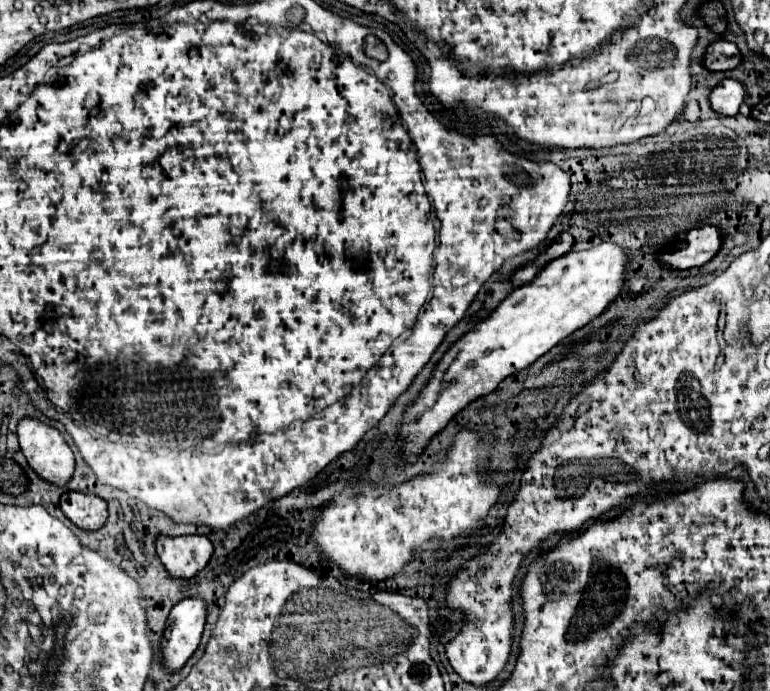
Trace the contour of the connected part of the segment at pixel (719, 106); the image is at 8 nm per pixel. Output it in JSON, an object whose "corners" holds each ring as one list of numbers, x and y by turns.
{"corners":[[726,78,722,80,708,96,708,102,710,102,710,108,718,114,724,114,724,116,736,116,738,114,738,108,740,104,744,102,746,98,746,92,742,88,742,84,738,84,736,80,732,78]]}

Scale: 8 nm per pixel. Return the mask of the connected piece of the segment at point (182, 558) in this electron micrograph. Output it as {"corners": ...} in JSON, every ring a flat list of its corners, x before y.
{"corners":[[158,536,156,552,172,578,194,578,212,558,212,544,206,536]]}

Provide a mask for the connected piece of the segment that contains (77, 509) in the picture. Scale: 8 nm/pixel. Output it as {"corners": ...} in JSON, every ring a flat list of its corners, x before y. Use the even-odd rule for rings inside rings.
{"corners":[[66,492,60,500,60,508,66,518,70,518,82,530,98,530,108,518,106,502,98,496,82,492]]}

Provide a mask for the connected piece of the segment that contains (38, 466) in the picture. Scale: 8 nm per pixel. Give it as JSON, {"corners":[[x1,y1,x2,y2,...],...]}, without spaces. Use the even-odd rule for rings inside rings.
{"corners":[[24,418,18,426,20,450,30,468,46,482,64,486,74,474,74,454,62,434,34,418]]}

